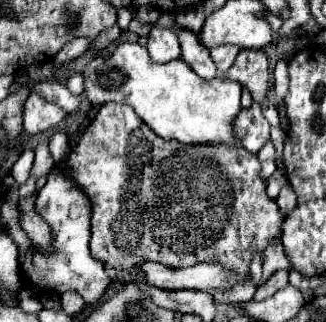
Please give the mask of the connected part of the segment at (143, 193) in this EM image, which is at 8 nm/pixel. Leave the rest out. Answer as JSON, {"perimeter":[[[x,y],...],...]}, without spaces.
{"perimeter":[[[104,103],[98,111],[98,115],[94,117],[94,121],[90,123],[90,127],[84,131],[84,135],[80,137],[80,141],[72,147],[72,151],[68,153],[66,161],[60,165],[60,171],[70,177],[90,199],[90,207],[92,207],[92,239],[90,239],[90,253],[96,261],[102,261],[108,267],[114,269],[132,269],[138,263],[162,263],[168,267],[190,267],[194,263],[200,261],[216,261],[222,263],[226,267],[230,267],[234,271],[232,277],[232,285],[242,283],[248,279],[250,273],[250,261],[252,255],[264,253],[264,249],[268,247],[270,239],[274,235],[282,235],[282,221],[284,215],[280,213],[276,201],[270,201],[270,197],[266,195],[266,183],[260,179],[260,161],[254,153],[250,151],[242,151],[242,147],[218,147],[218,145],[182,145],[178,141],[164,141],[162,137],[154,135],[154,131],[150,131],[150,127],[146,127],[146,123],[142,123],[142,119],[134,113],[134,109],[130,109],[130,105],[122,105],[122,103]]]}

